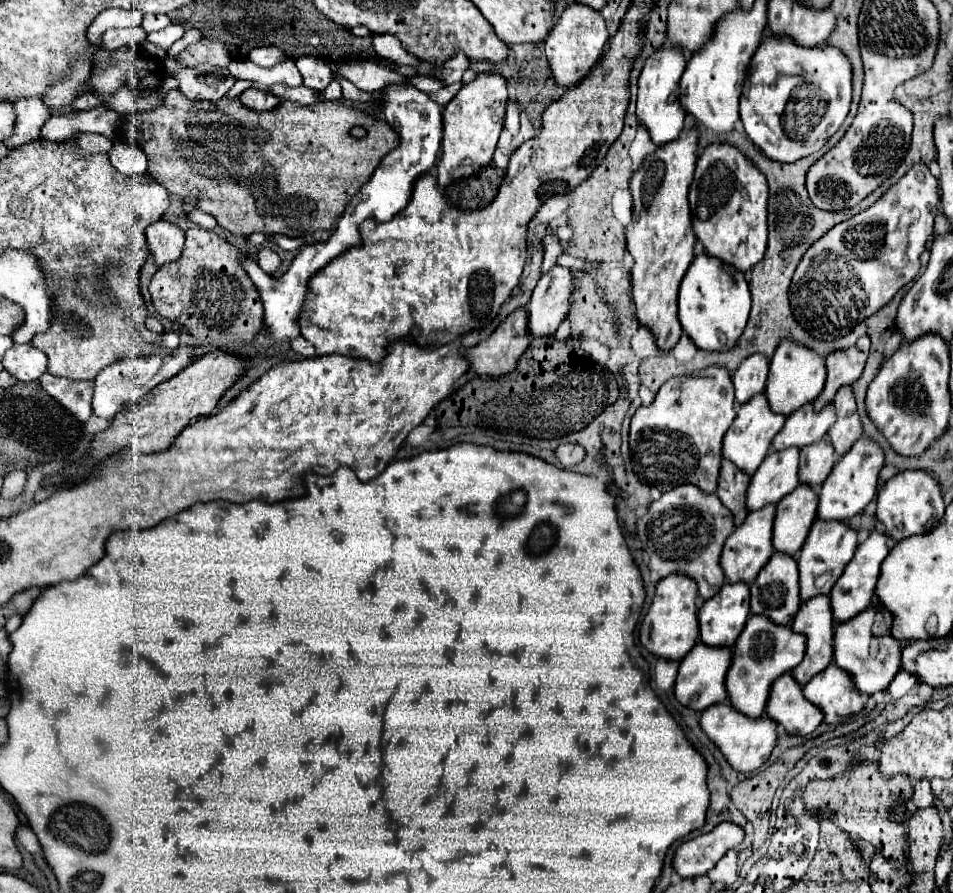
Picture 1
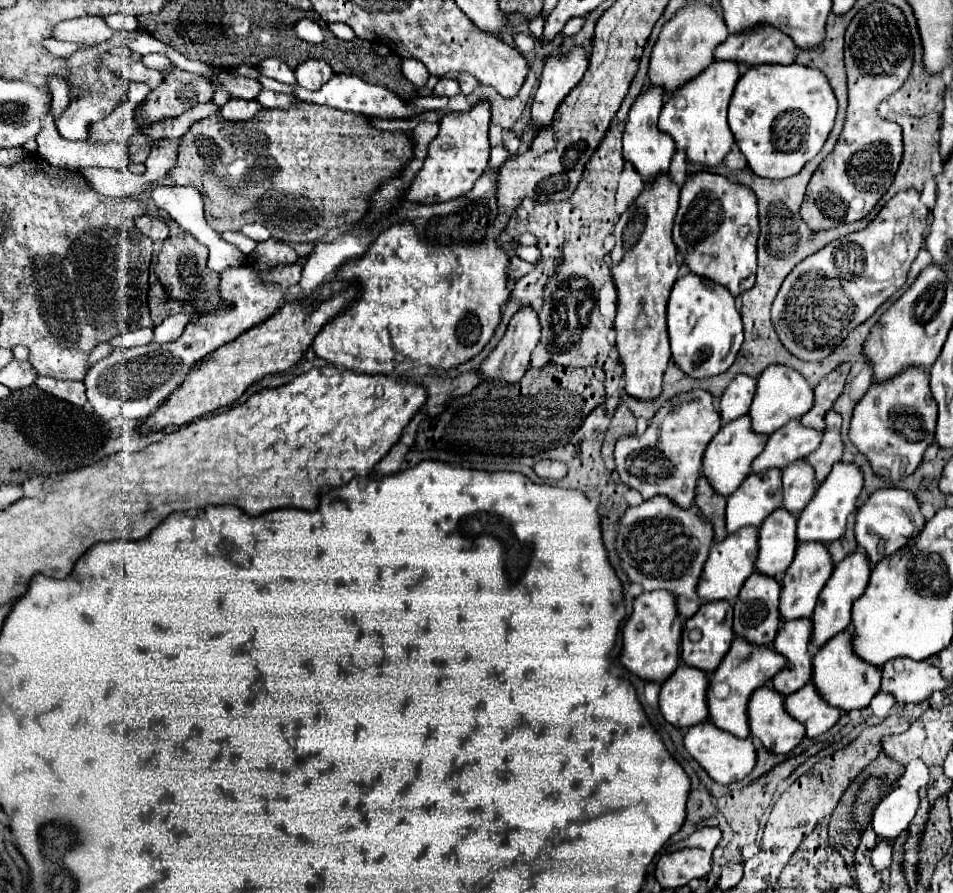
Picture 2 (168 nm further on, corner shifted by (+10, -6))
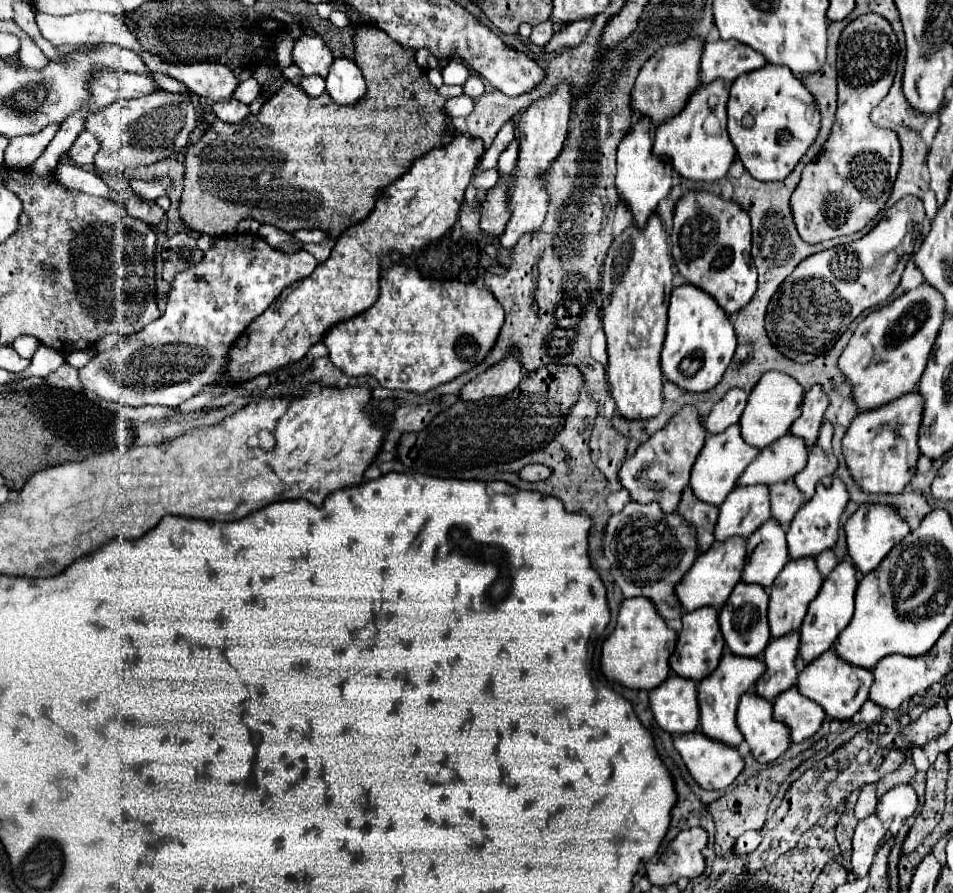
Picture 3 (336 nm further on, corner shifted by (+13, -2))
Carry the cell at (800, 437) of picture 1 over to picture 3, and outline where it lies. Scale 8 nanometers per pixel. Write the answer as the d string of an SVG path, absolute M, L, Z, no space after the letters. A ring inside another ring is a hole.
M787 434L785 438L777 440L769 448L763 448L759 456L745 468L743 476L737 480L737 486L751 486L751 484L777 484L793 478L799 474L807 464L809 448L805 442Z

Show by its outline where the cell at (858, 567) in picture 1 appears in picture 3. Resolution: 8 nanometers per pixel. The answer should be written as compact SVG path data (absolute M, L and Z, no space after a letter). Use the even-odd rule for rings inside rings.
M851 562L837 564L835 570L825 578L819 594L809 604L809 612L803 618L803 624L799 628L799 636L801 636L799 656L805 660L805 664L813 662L817 656L827 652L835 644L841 630L851 622L851 618L853 618L853 596L857 590L857 582L859 582L859 576L857 576L857 570L853 568Z

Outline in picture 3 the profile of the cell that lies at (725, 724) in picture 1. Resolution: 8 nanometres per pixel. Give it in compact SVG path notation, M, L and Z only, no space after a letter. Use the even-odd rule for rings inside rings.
M701 732L677 736L673 746L703 790L725 790L743 770L743 758L737 748L711 742Z

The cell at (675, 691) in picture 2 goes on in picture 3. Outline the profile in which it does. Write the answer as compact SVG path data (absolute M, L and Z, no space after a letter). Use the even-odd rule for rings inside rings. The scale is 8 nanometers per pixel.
M671 674L661 688L649 692L649 704L661 730L669 734L687 734L697 730L697 686L691 680L681 680L679 676Z

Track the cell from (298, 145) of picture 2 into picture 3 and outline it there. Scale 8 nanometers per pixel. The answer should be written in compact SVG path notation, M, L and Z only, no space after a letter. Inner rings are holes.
M357 26L355 34L353 34L353 46L365 46L365 58L367 58L367 94L359 102L355 102L353 106L333 102L327 92L323 92L317 98L311 98L303 92L301 86L297 86L293 82L285 82L269 98L269 102L263 104L259 114L249 114L245 118L245 122L241 122L241 124L225 124L221 120L215 120L211 124L211 128L205 132L205 136L197 144L187 148L187 154L185 154L185 188L183 188L183 196L179 200L179 216L189 230L195 230L199 234L209 234L209 236L225 236L229 232L235 232L235 228L241 220L251 218L257 222L271 222L285 232L295 232L301 228L307 228L307 230L321 228L329 234L329 238L335 240L345 232L345 228L359 224L365 216L369 216L369 212L373 212L375 202L379 200L383 188L387 188L391 182L401 178L421 154L427 154L429 150L439 148L443 144L441 138L447 134L447 128L449 128L449 116L443 112L445 98L439 96L437 88L427 80L427 70L415 62L415 50L401 46L397 40L389 38L383 30L379 30L375 26Z

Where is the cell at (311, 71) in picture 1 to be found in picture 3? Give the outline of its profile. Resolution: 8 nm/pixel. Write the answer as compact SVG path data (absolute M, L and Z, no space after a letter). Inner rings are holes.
M305 34L295 42L293 62L303 70L303 76L319 74L325 78L329 66L333 64L333 54L319 36Z

